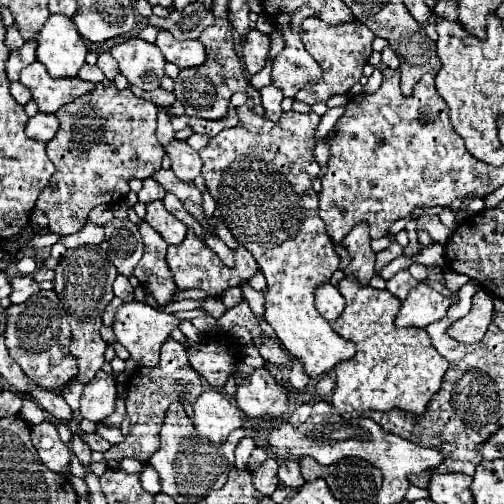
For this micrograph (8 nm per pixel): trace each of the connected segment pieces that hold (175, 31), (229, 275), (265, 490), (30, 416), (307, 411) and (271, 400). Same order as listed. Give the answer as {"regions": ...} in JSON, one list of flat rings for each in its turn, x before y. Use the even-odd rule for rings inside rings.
{"regions":[[[193,4,183,12,171,10,165,18,151,14,147,18,147,24,169,30,177,40,197,40,207,26,213,26,213,12,207,12,201,4]],[[189,228,185,240,177,246,169,246,167,250,167,264,169,270,173,272,173,278,177,282,179,290,191,290,191,288,203,288,213,296,221,296,227,288,239,286,241,280,251,278,257,272,257,262,251,256,251,252,245,250,245,246,239,246,235,250,235,268,227,268,221,264,221,260,217,258,217,254,213,250,209,250,197,236,195,232]],[[273,458,265,460,253,474,255,474,255,478,253,478,255,488,263,496,271,496,277,490,277,486,279,486,279,480,277,480,277,462]],[[25,398,25,400,23,400,23,406,21,406,21,410,19,410,19,416,21,416,27,424,31,424,31,426,45,420,43,410,41,410,31,398]],[[301,404,289,414,289,424,301,426,309,416,311,416,311,404]],[[267,368,255,370,247,382,237,386,235,402,253,420,281,420,287,412,287,390]]]}

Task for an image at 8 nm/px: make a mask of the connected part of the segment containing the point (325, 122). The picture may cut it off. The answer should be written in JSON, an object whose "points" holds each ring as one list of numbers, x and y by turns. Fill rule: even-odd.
{"points":[[345,106,331,108,331,110,327,110,327,112,321,116,321,122,319,122,319,132,315,134,315,144,327,136,327,132,329,132,329,130,335,126,335,122,343,116,343,110,345,110]]}

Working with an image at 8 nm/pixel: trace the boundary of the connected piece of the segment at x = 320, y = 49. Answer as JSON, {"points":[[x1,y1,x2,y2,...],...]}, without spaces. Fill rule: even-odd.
{"points":[[307,18,301,22,299,28,301,42,305,50,315,58,319,66,323,66,323,78,319,82,311,82,311,86,303,86,299,94,295,94,297,100,305,104,315,104,315,102,327,102,331,96,337,94,347,94,353,84,359,82,363,76,363,66,367,64,367,58,371,56,373,40,375,34,361,22,345,22,339,26,327,26,327,22,319,18]]}

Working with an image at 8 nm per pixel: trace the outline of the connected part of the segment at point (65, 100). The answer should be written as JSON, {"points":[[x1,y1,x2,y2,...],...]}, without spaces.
{"points":[[41,62,29,64,23,72,19,82,31,90,31,98,37,104,39,112,55,114,61,106,73,102,77,96,89,94,93,90,91,82,81,80,79,76,73,78,51,78,41,66]]}

